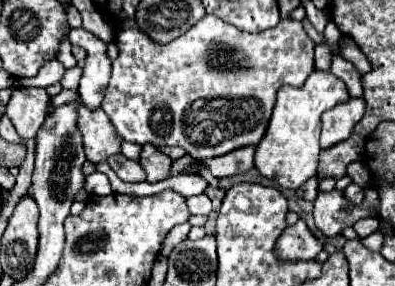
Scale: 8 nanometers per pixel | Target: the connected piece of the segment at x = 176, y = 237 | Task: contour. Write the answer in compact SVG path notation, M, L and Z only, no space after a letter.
M182 223L182 225L176 225L168 235L166 235L166 239L164 239L164 243L162 243L162 255L170 255L170 251L178 245L178 243L182 243L182 241L186 241L186 237L188 237L188 233L190 233L190 223Z

